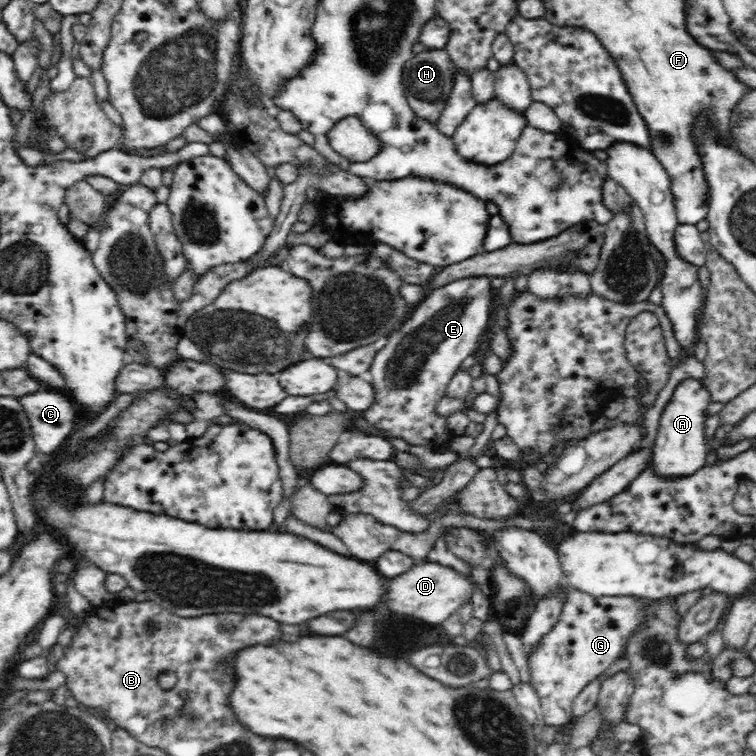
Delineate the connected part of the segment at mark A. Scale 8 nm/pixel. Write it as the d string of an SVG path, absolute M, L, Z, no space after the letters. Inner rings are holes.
M688 378L676 386L670 400L664 406L652 450L651 468L656 476L680 478L692 476L704 466L706 459L706 439L704 439L704 410L710 404L710 393L700 379Z

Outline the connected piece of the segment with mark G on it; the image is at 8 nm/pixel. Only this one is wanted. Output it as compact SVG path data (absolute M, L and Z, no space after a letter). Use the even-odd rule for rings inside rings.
M570 589L564 601L559 622L555 624L550 633L542 636L536 650L526 656L525 664L530 672L530 685L540 698L543 708L543 722L546 725L560 728L570 722L573 717L572 709L574 699L582 690L601 676L609 666L618 658L625 656L625 647L628 639L638 628L646 622L646 606L644 601L632 596L602 596L594 597L586 592Z

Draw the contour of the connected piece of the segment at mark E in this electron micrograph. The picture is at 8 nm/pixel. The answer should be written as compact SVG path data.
M488 276L454 280L427 294L413 309L410 318L401 324L401 328L388 334L386 347L374 356L366 375L374 387L374 404L362 410L363 418L375 428L392 432L393 436L403 438L412 446L428 446L434 451L449 446L454 437L446 429L446 418L436 414L435 408L446 396L447 386L464 358L476 352L478 340L490 322L495 298L494 287Z

